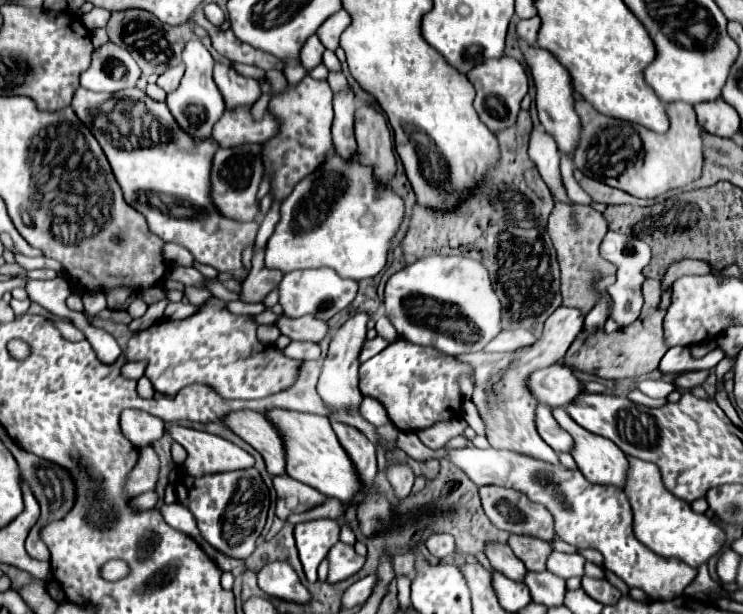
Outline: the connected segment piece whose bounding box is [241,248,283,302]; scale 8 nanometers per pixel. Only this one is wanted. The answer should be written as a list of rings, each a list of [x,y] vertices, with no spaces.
[[[253,248],[253,266],[247,280],[243,282],[243,292],[241,292],[243,302],[261,302],[271,290],[277,288],[277,284],[283,278],[281,270],[271,270],[265,266],[263,254],[265,248]]]

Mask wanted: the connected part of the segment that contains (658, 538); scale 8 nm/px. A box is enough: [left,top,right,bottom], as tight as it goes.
[625,458,727,568]

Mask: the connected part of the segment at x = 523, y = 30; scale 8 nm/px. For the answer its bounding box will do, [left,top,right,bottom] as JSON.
[517,16,541,44]

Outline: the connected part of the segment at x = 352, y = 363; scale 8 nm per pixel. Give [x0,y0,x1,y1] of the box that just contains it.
[317,312,379,444]

